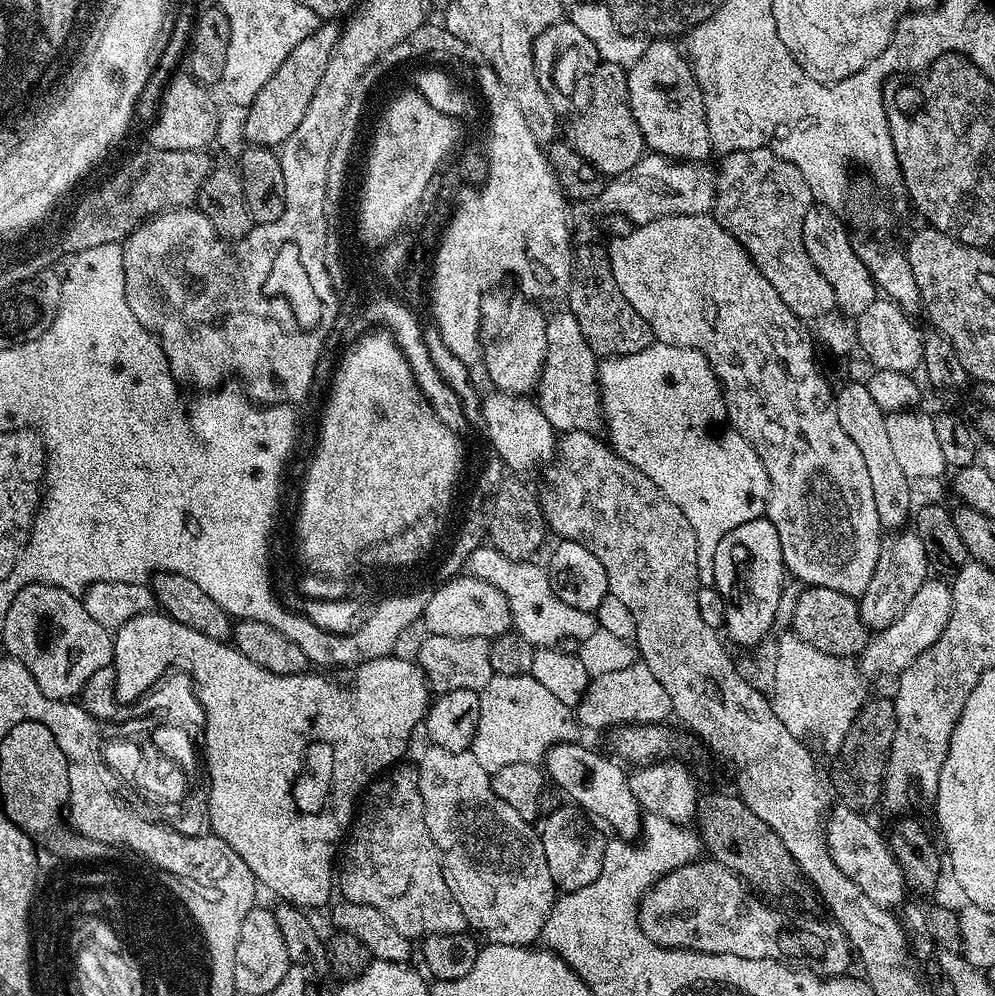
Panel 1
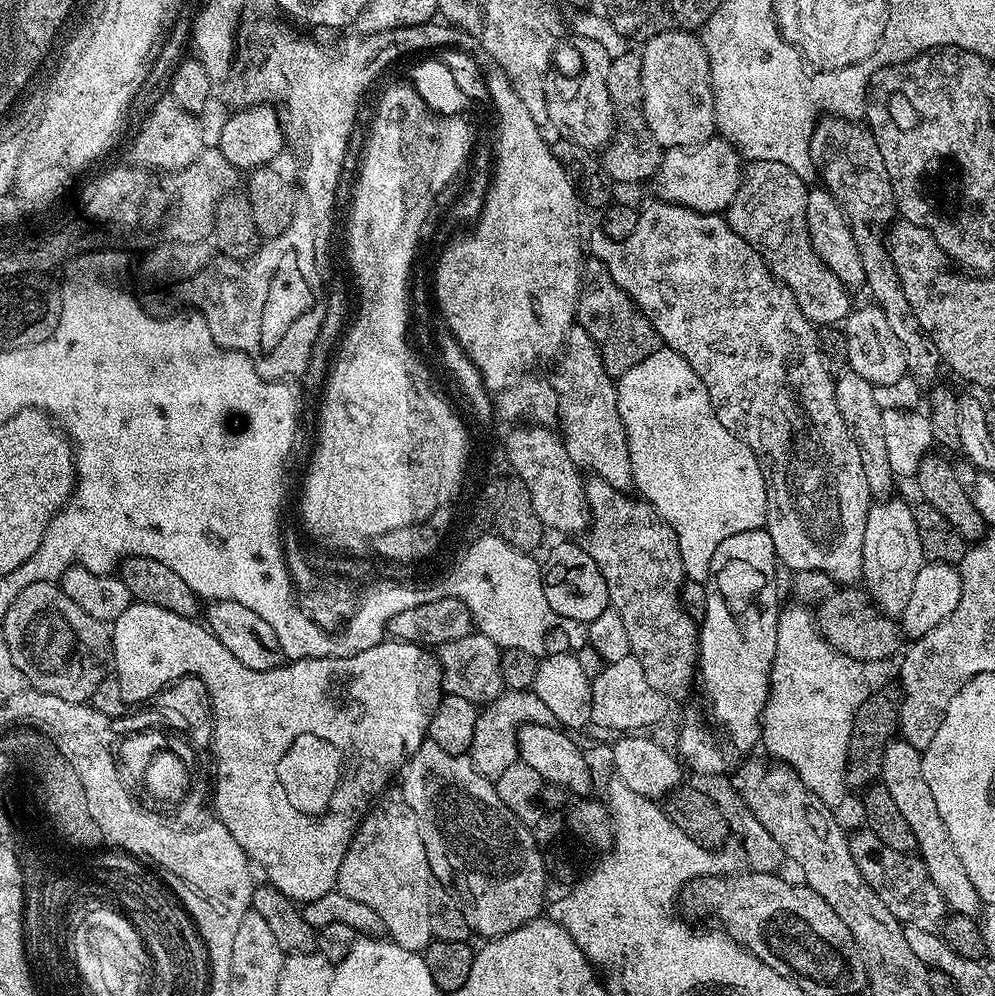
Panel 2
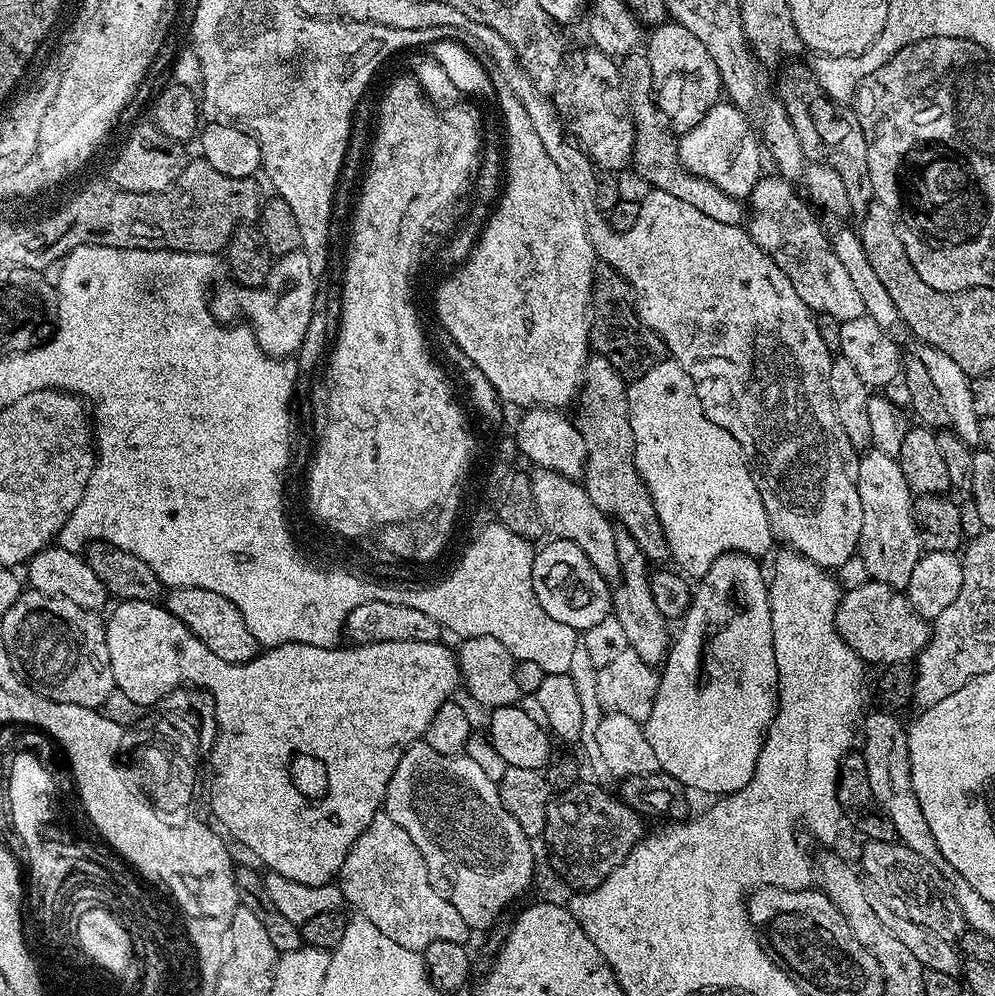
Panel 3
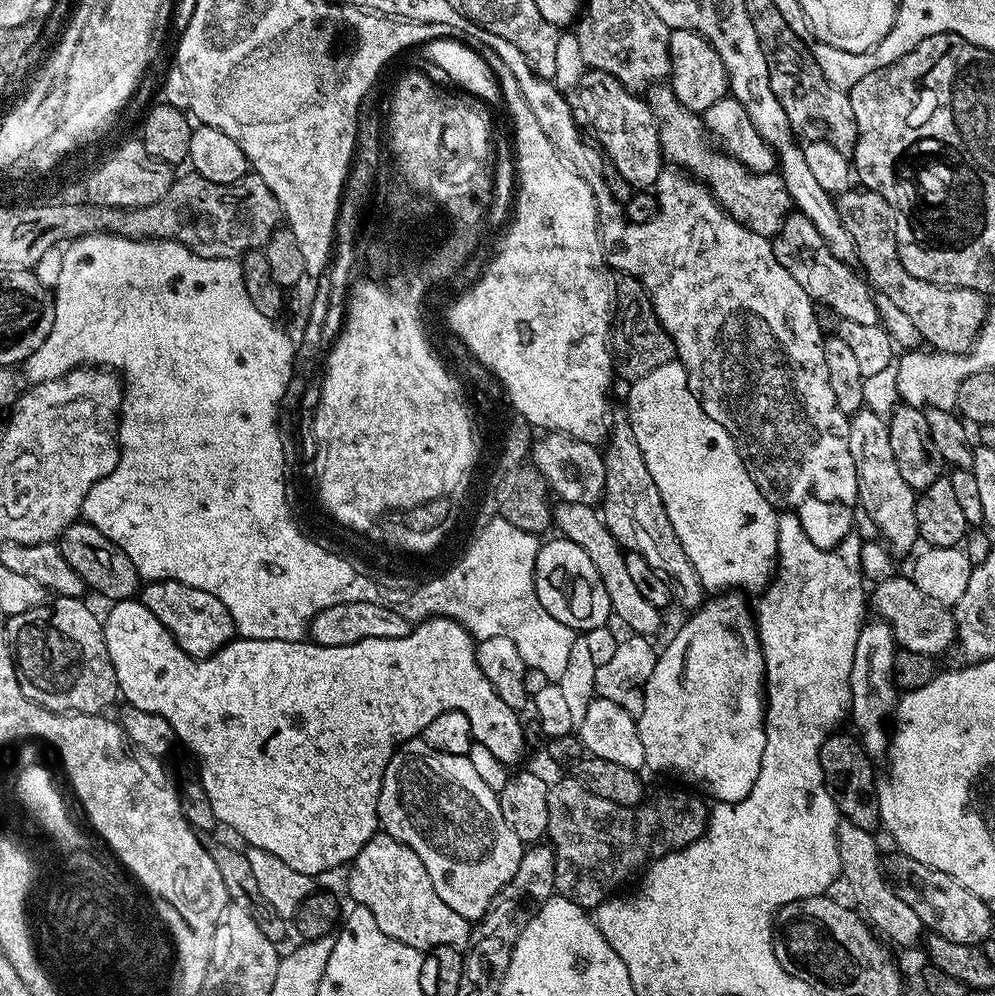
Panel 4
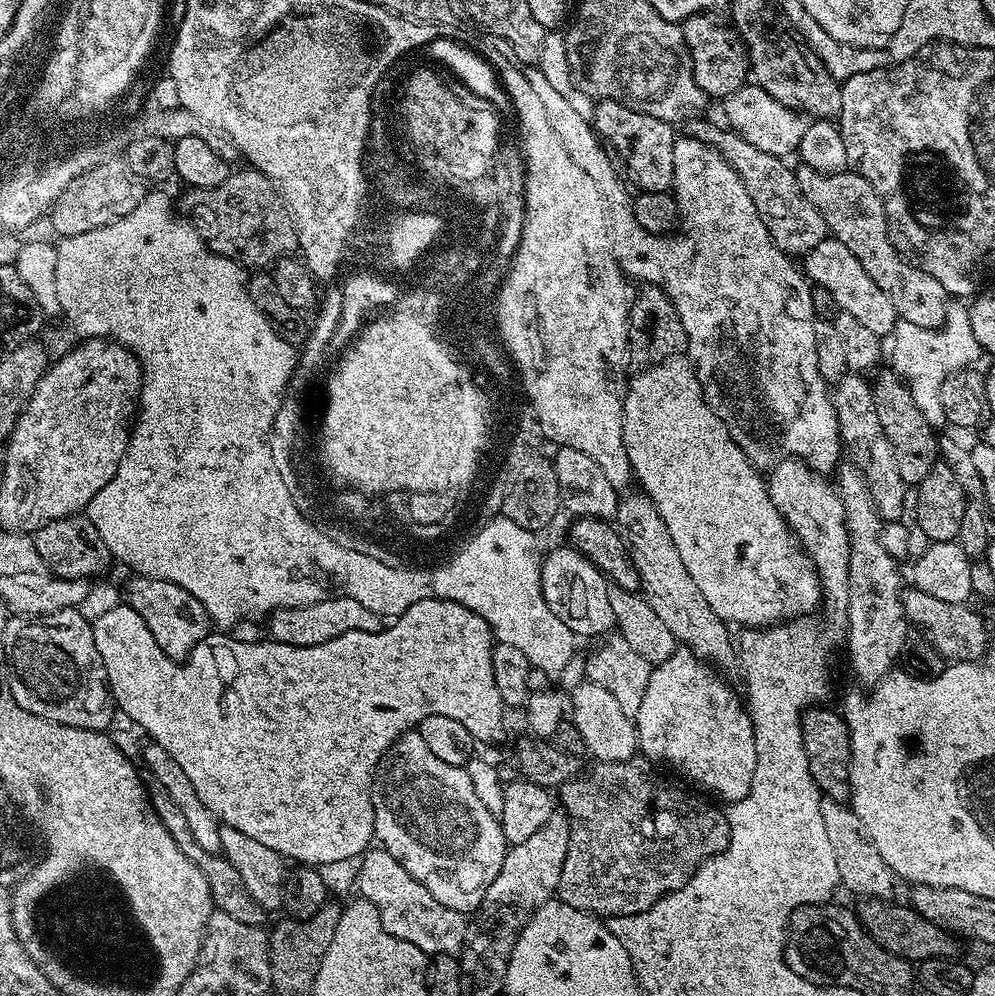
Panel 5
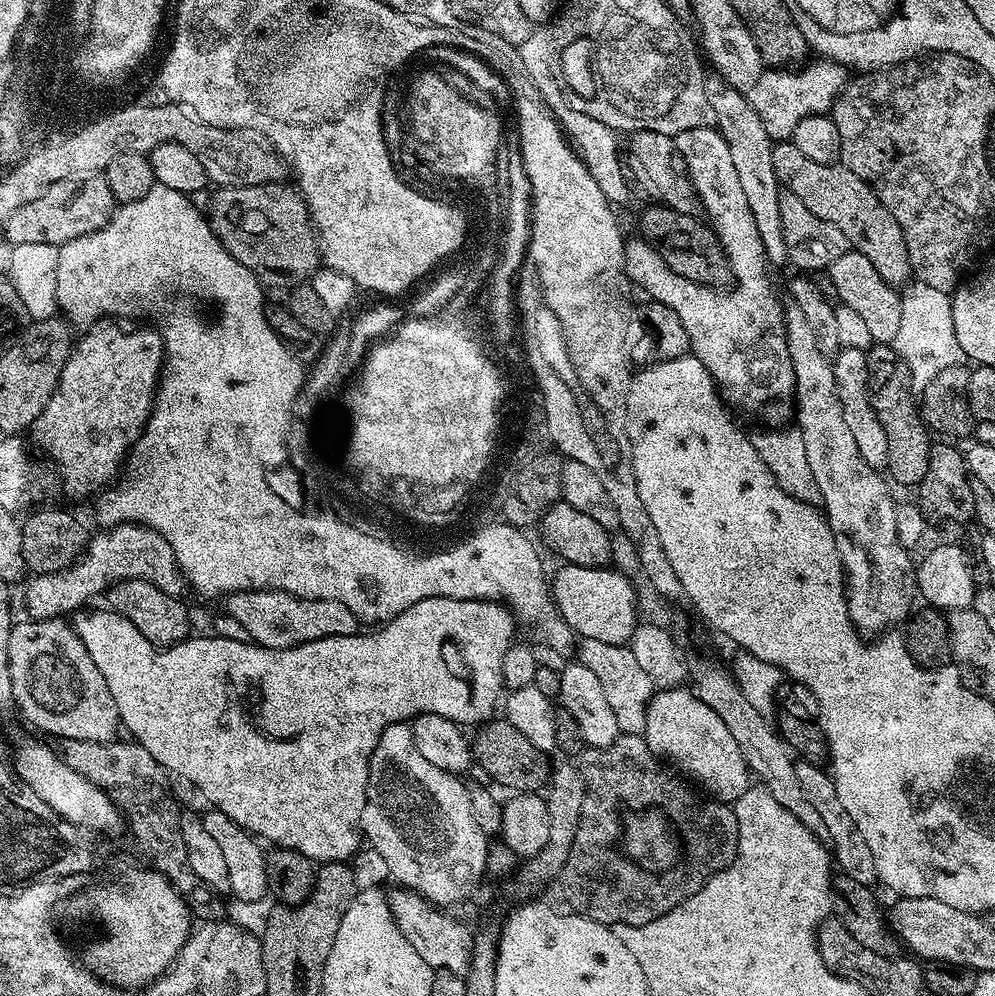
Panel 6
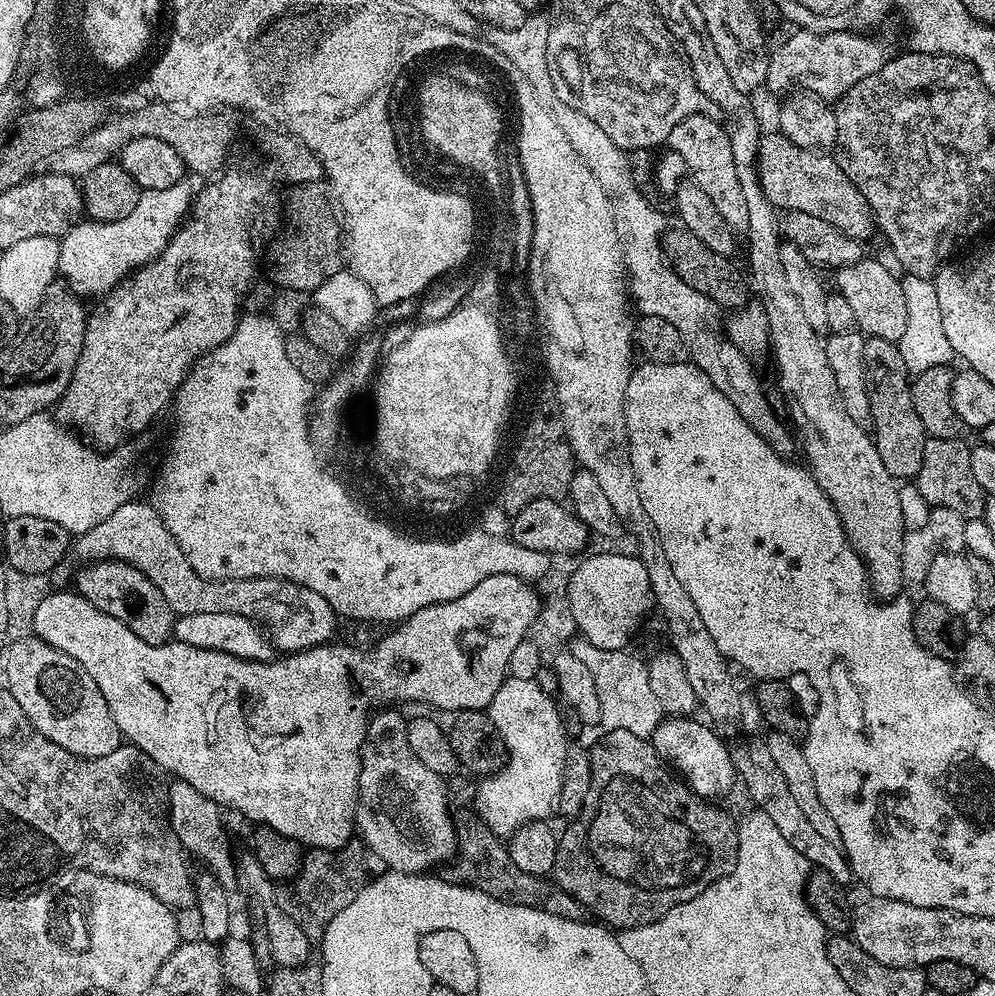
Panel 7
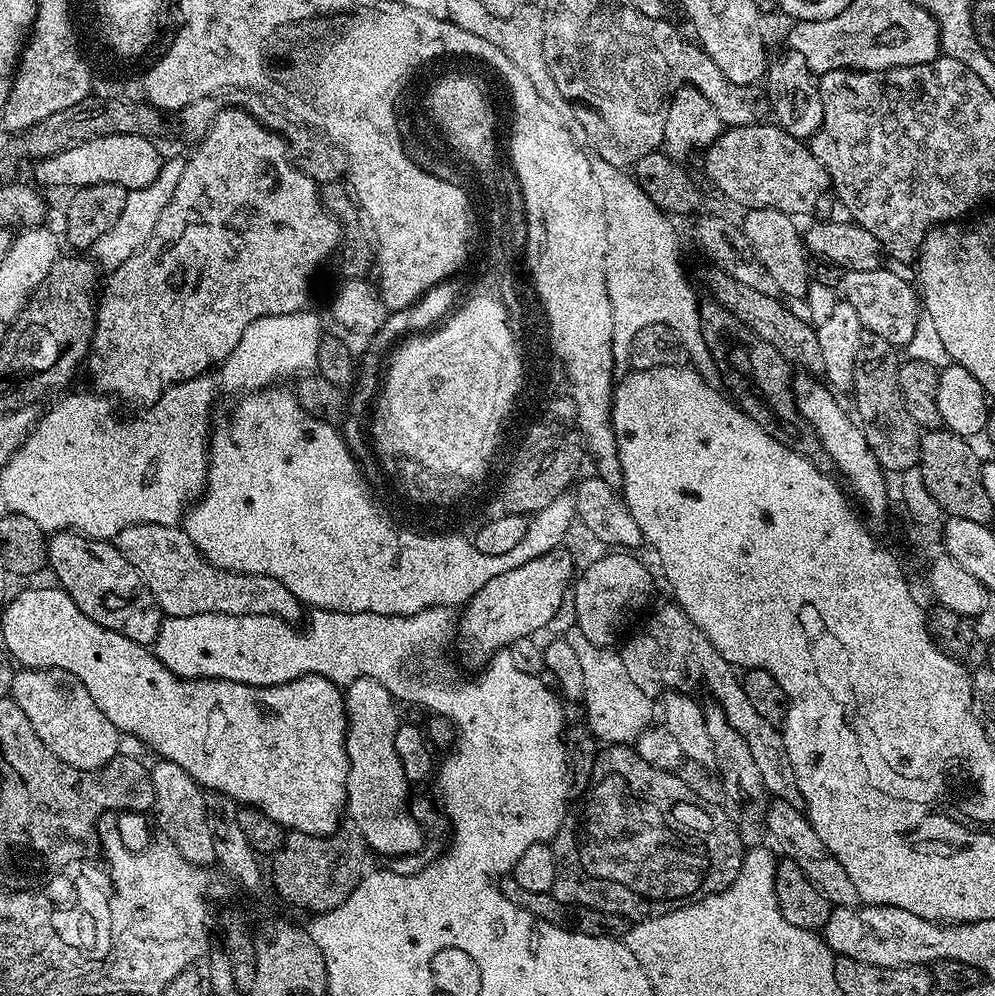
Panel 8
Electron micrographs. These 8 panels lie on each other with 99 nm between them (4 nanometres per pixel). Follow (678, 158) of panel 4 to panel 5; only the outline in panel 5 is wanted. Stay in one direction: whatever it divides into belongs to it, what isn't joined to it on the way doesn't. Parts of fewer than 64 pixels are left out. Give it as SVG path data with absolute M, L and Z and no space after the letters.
M692 118L687 121L687 135L708 144L711 148L716 148L718 154L722 154L722 158L740 175L778 250L782 250L787 256L802 258L807 252L814 250L818 242L829 239L830 233L822 214L818 214L818 210L814 210L814 206L806 202L798 186L793 165L788 165L787 159L766 154L766 150L758 150L758 146L746 142L746 138L727 127L719 128L708 120L700 119L704 118Z

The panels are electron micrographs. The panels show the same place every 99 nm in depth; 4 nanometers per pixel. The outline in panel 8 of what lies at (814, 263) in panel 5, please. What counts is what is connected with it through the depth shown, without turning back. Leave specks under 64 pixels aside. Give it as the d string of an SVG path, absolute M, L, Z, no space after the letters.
M887 266L874 270L844 272L842 278L844 278L843 299L850 306L854 306L864 330L886 338L886 342L891 344L908 345L922 315L922 300L917 289L913 285L911 288L898 273L891 272Z

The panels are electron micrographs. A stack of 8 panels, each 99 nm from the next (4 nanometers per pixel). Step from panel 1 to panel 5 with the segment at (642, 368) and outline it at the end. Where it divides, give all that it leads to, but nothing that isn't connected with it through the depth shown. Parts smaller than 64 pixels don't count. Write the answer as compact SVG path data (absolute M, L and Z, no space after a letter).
M677 358L664 360L661 364L648 366L645 369L645 372L638 373L636 377L633 375L626 384L624 425L622 426L626 454L630 458L635 483L637 485L644 484L640 485L644 495L649 496L658 506L658 514L662 514L662 518L666 522L666 530L670 530L670 538L674 538L674 546L678 546L678 554L682 557L682 563L685 564L686 570L690 570L690 578L694 578L698 590L702 590L702 598L706 598L706 602L710 602L710 610L714 610L714 614L718 614L718 618L729 625L740 624L739 626L744 628L766 628L815 613L817 611L815 608L819 609L822 604L820 575L817 574L816 568L807 554L796 543L796 538L788 529L788 524L782 518L780 511L772 506L765 477L749 462L746 454L742 454L742 450L733 442L726 426L710 410L710 406L704 400L696 371L692 369L691 363L687 359Z

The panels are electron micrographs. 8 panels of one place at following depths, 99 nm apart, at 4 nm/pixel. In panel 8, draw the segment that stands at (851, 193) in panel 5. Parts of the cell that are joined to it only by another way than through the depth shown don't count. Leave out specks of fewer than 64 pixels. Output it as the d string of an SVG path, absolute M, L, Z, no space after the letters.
M775 122L764 123L725 127L716 141L703 149L704 172L723 193L723 199L741 204L741 209L773 208L800 218L803 212L814 211L824 191L829 191L828 175L805 141L794 138Z

